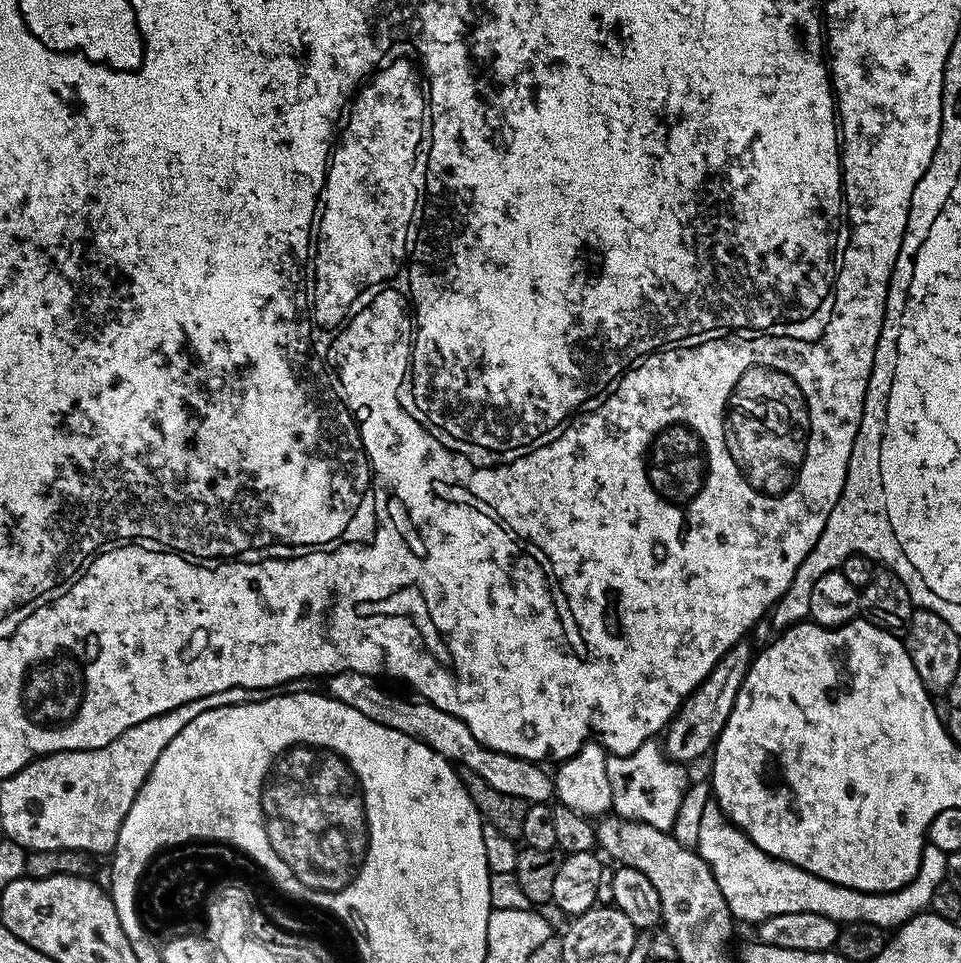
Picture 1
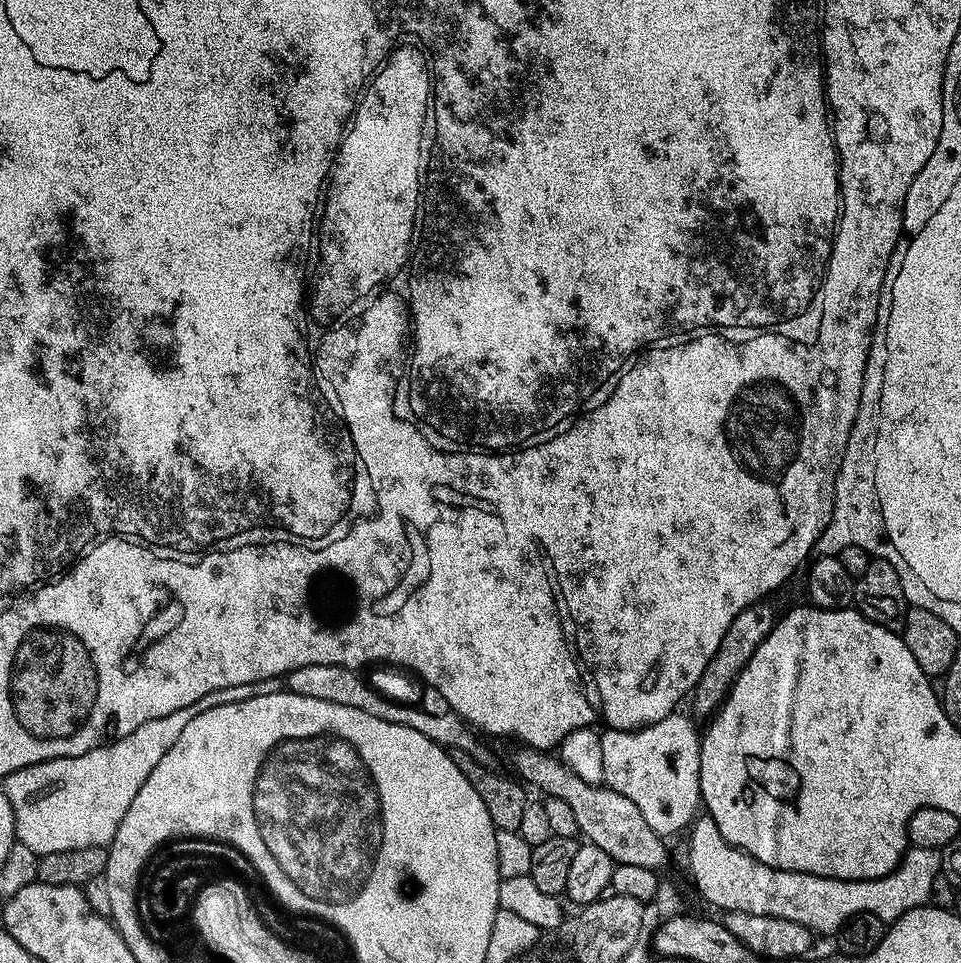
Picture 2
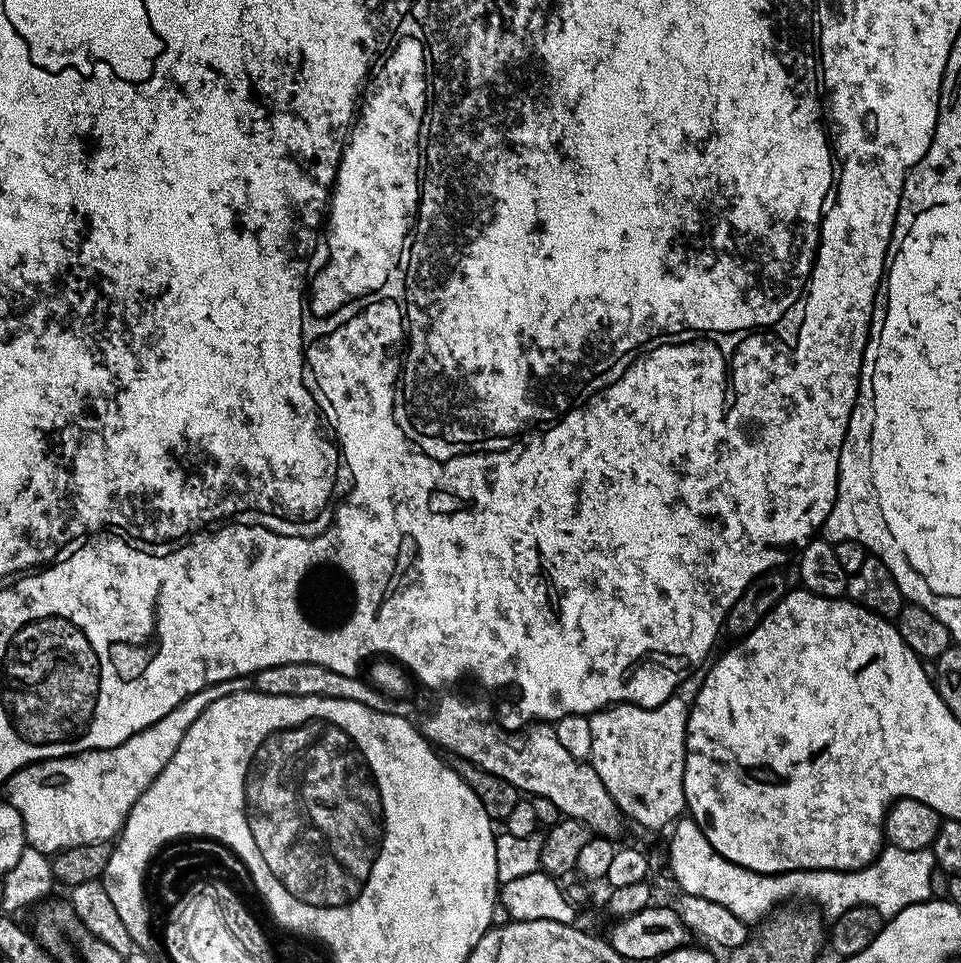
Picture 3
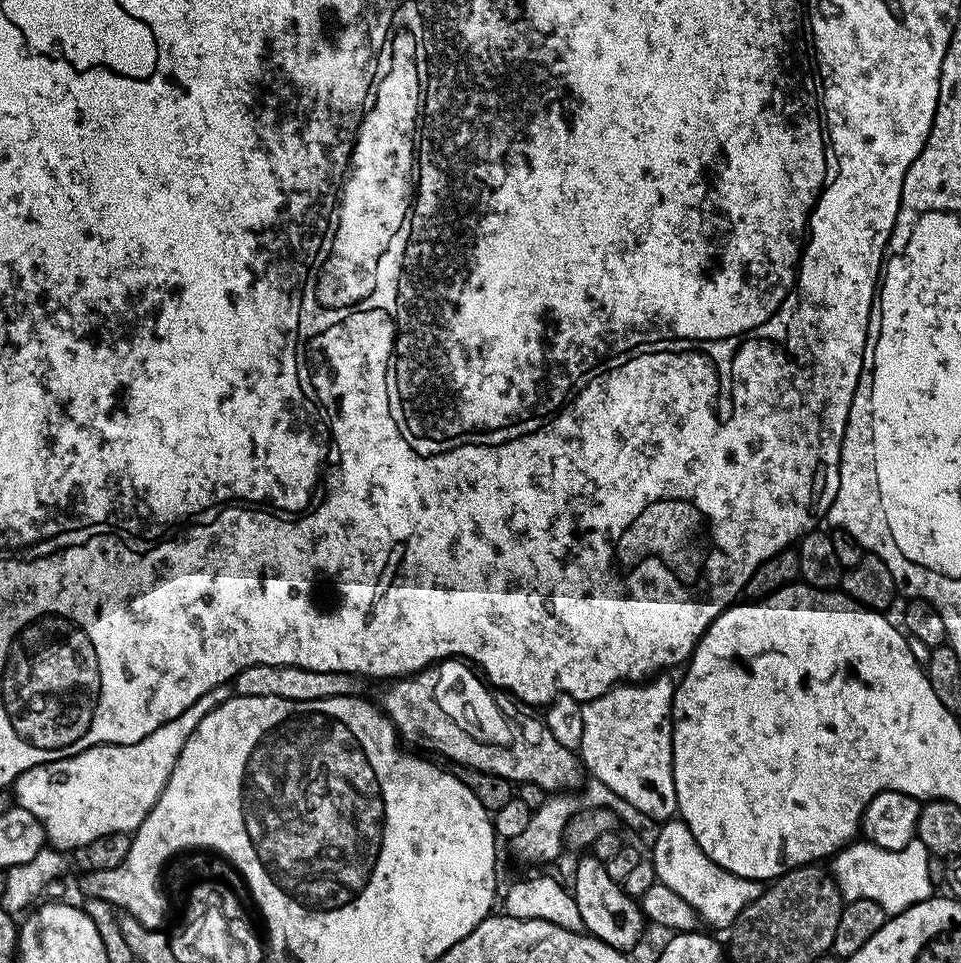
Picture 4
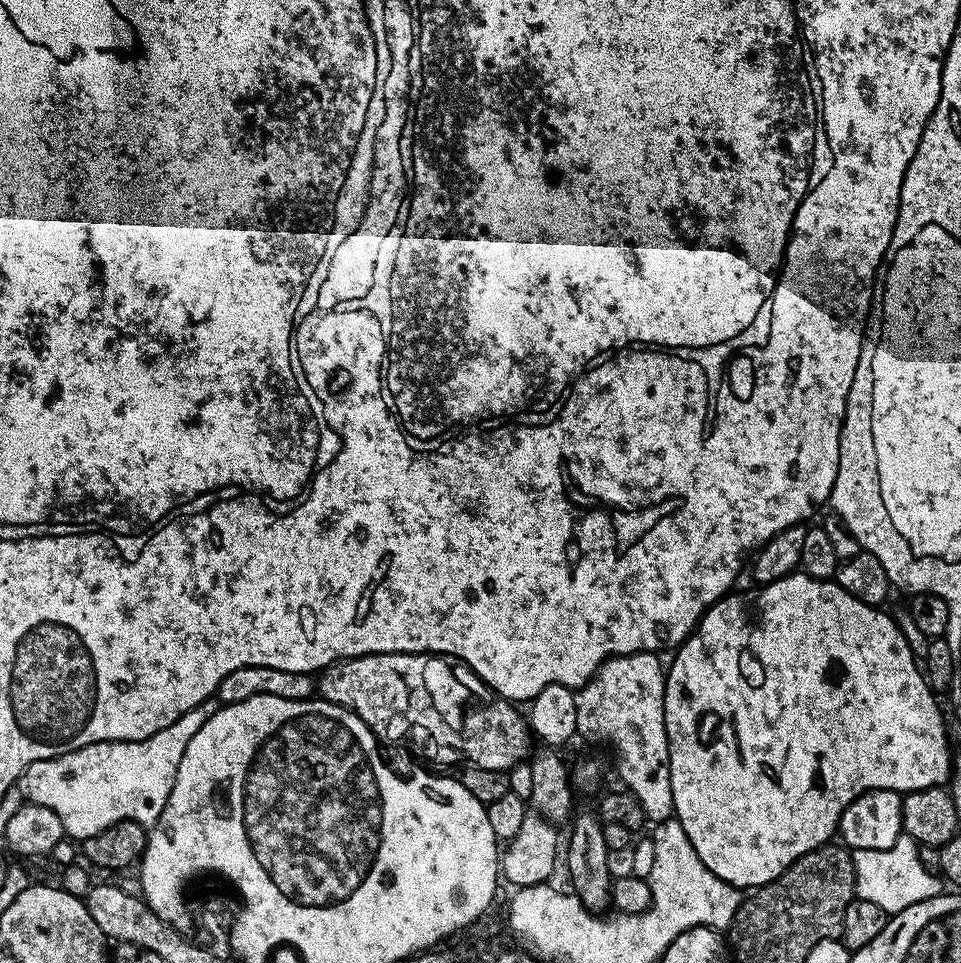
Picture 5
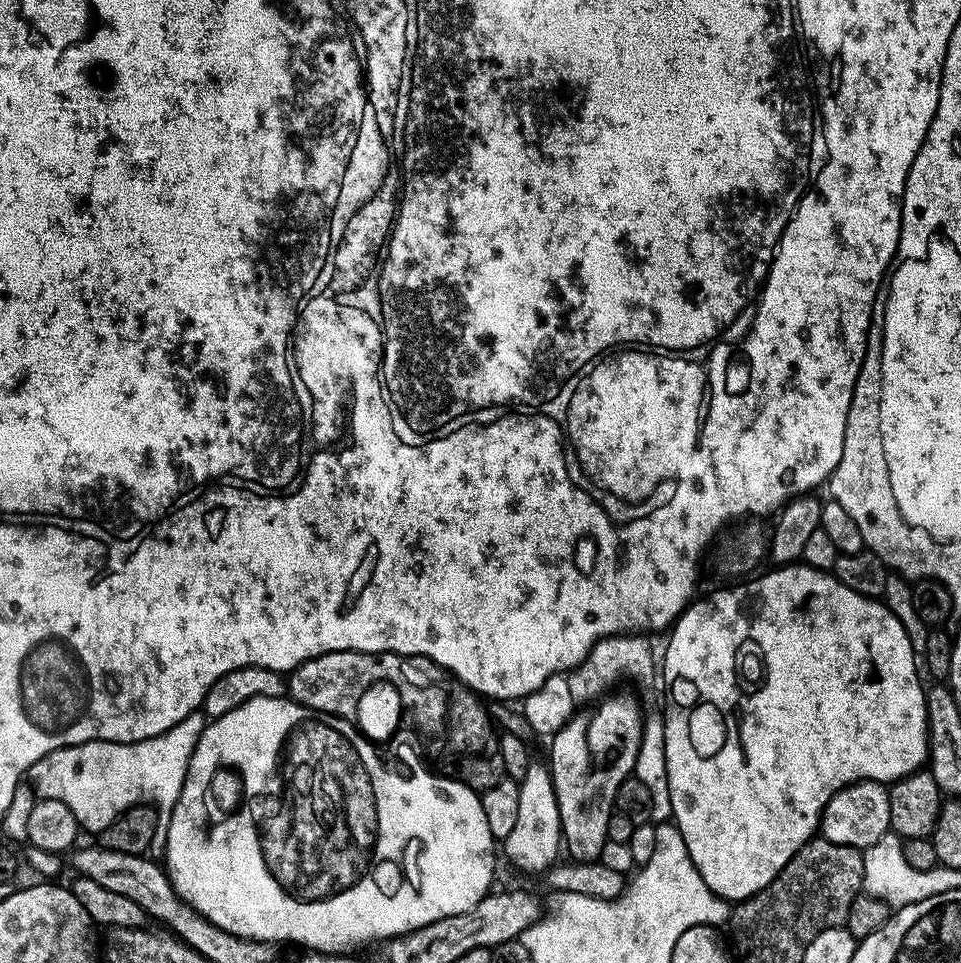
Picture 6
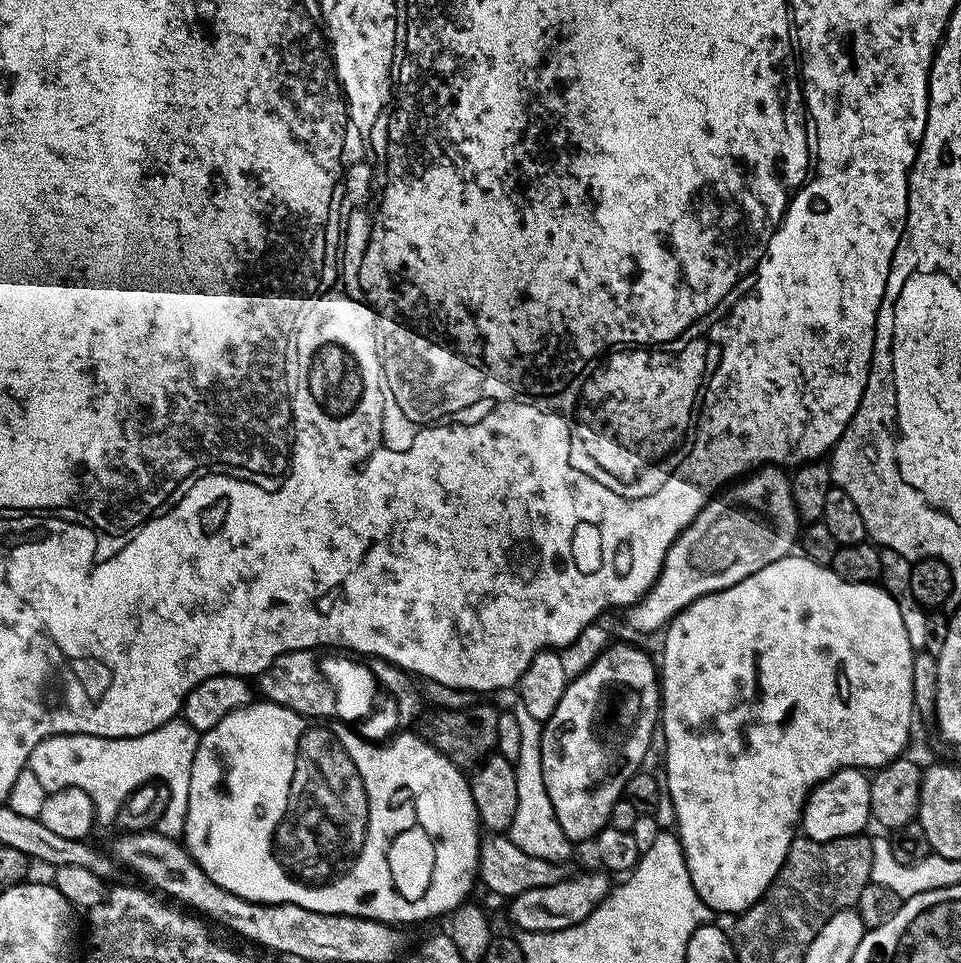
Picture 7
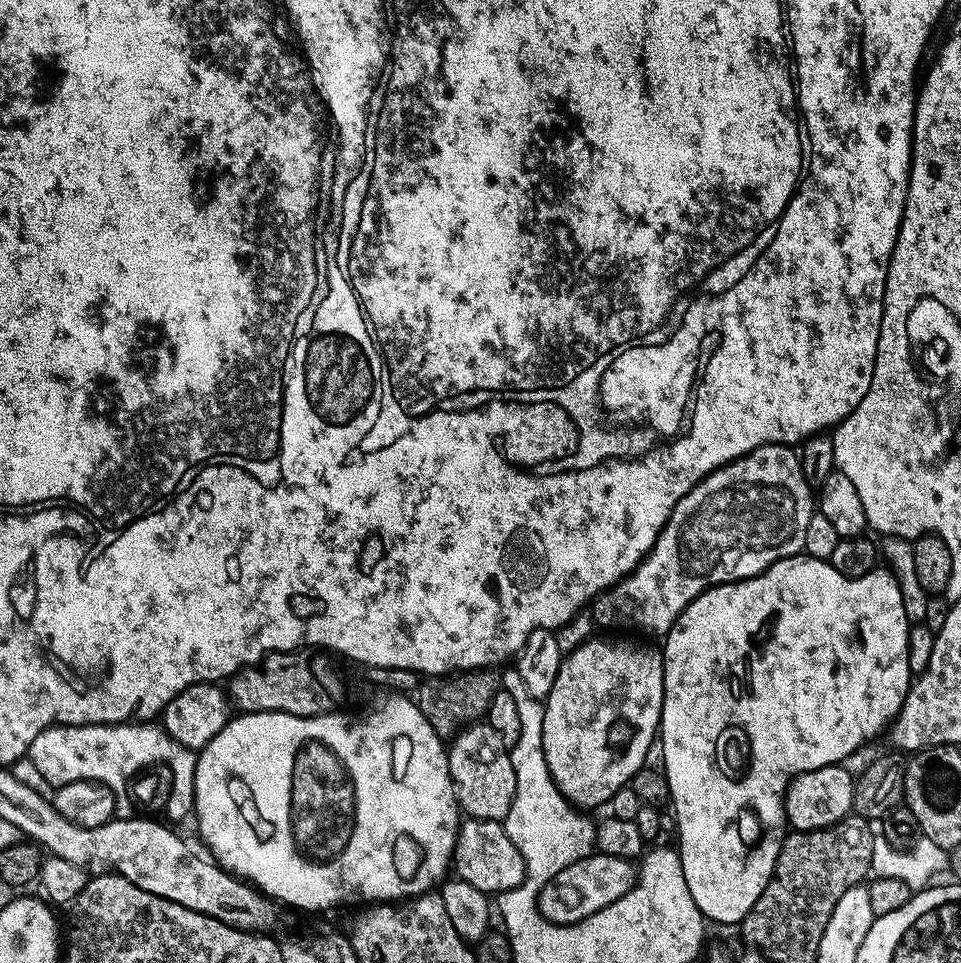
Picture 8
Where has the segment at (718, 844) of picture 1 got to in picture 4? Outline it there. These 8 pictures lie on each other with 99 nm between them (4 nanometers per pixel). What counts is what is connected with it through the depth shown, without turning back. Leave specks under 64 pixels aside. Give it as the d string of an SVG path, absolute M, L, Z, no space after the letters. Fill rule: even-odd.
M671 818L661 823L658 830L658 838L650 845L650 859L656 867L656 879L661 884L670 886L674 894L690 902L697 917L716 928L731 929L732 924L742 914L750 902L758 899L762 891L761 881L742 878L738 874L730 874L718 862L714 862L694 842L694 834L685 826L679 818ZM918 838L902 846L902 850L882 850L876 844L853 842L836 853L830 871L845 901L878 902L884 912L895 914L905 912L918 902L932 899L934 887L927 865L929 855L928 848Z

